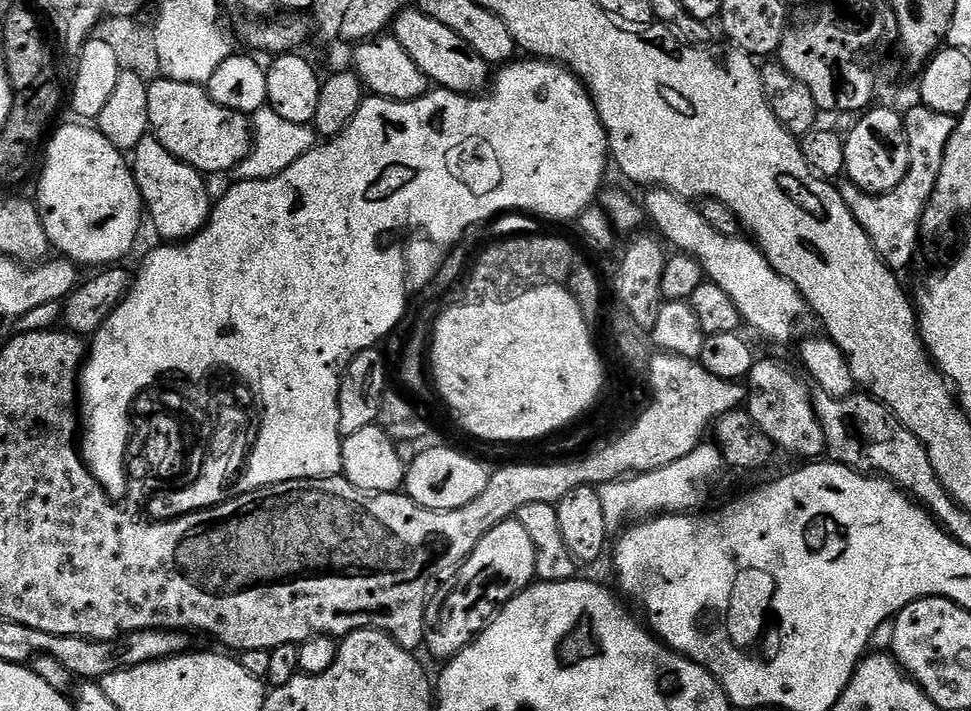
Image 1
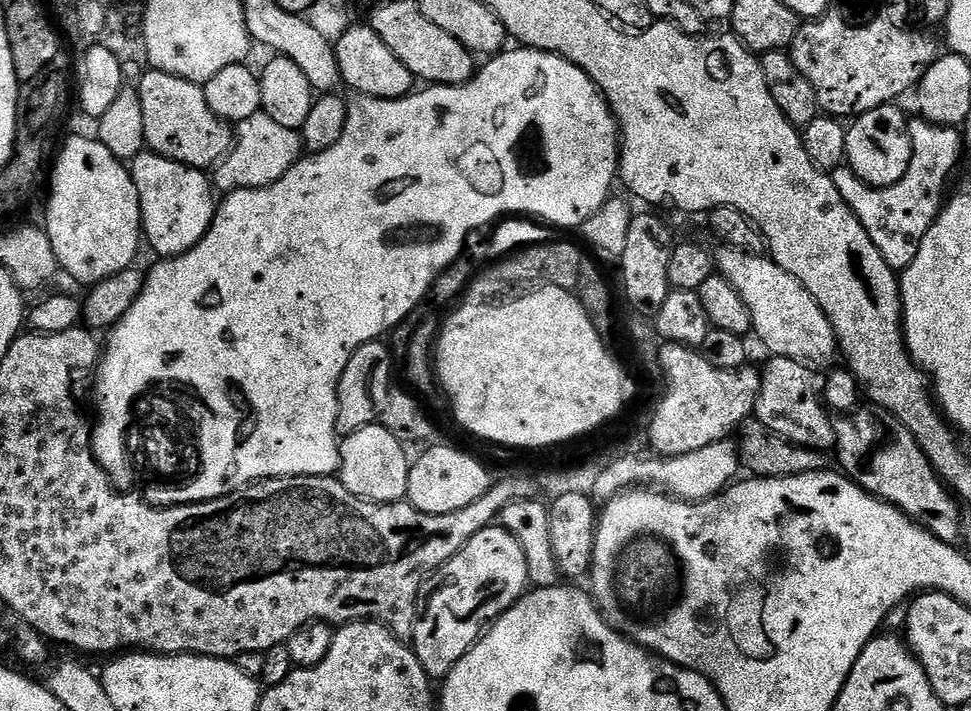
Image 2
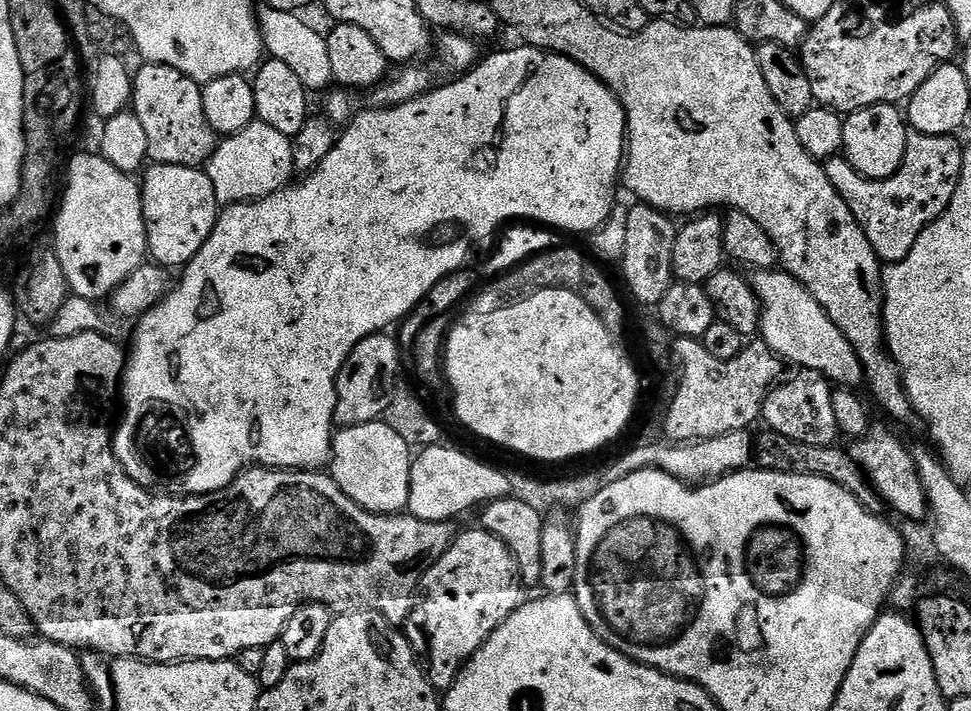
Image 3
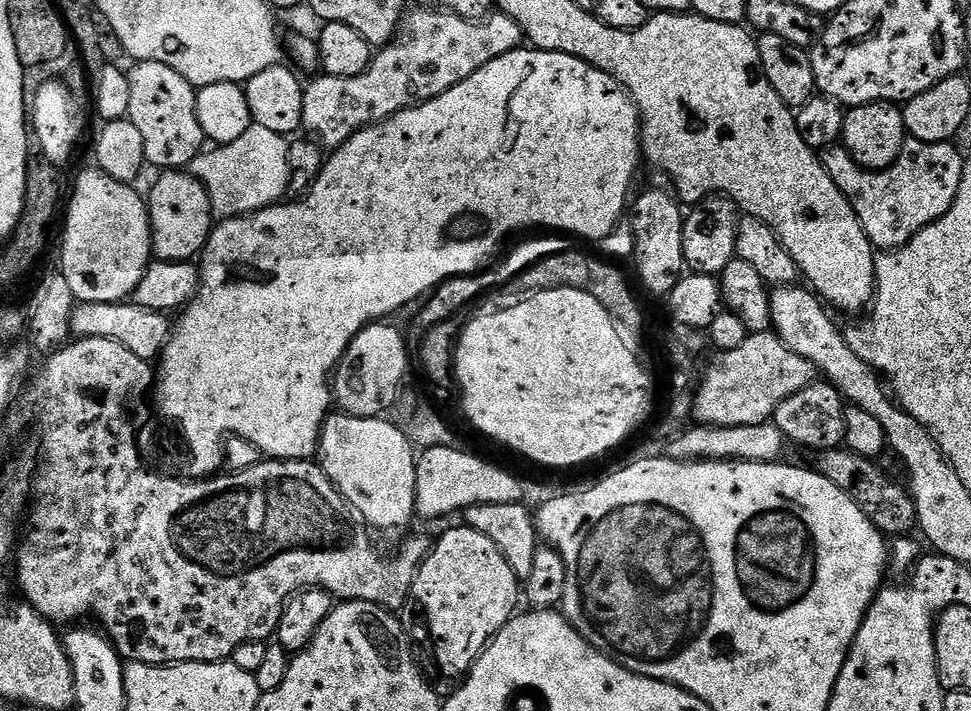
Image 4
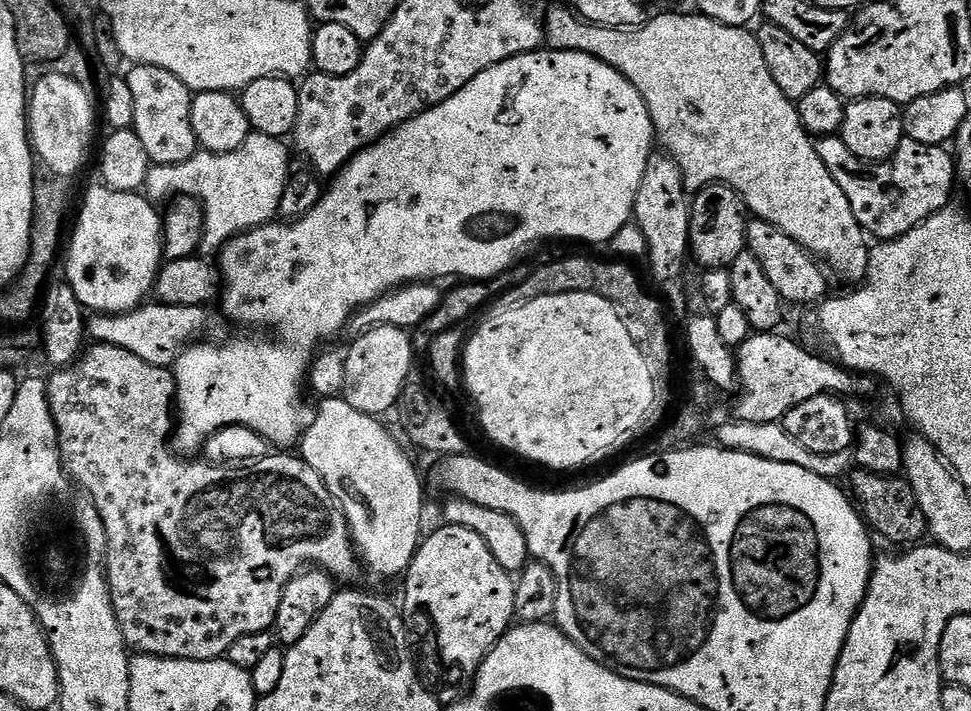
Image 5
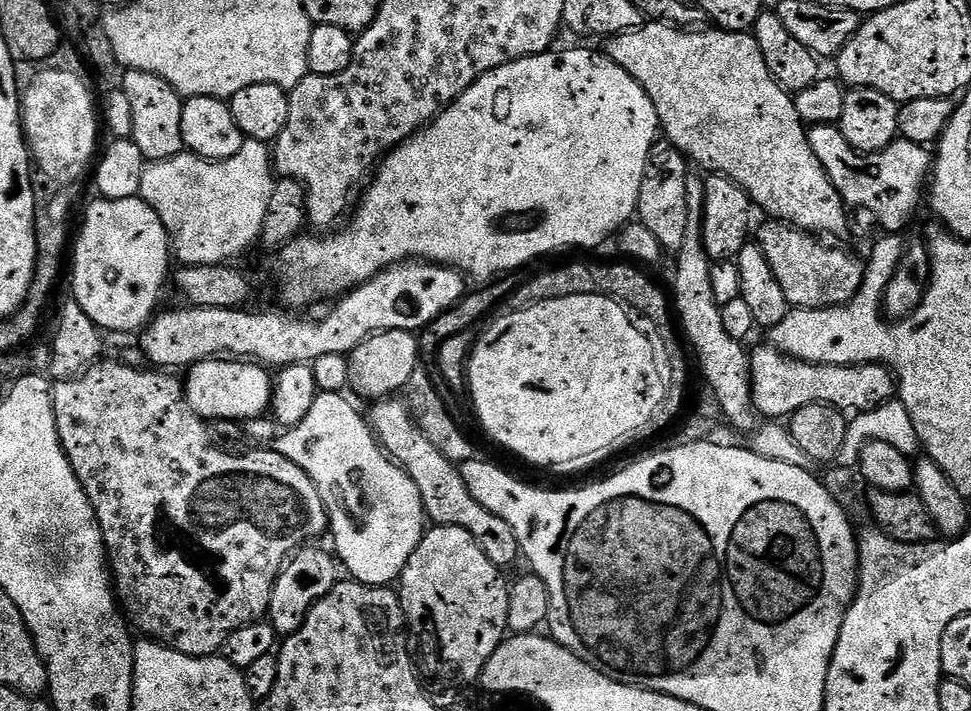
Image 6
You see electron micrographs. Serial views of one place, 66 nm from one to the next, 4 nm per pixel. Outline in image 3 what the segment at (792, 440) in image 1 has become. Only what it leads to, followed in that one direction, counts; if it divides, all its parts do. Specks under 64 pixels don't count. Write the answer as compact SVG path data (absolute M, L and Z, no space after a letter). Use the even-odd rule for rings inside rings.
M800 370L795 373L793 380L785 379L776 385L764 403L763 423L771 431L782 434L786 438L794 438L794 442L806 442L809 446L830 446L841 439L842 433L838 426L838 417L834 414L833 385L822 374Z

